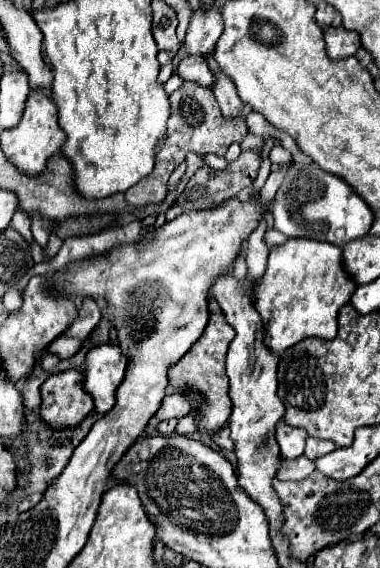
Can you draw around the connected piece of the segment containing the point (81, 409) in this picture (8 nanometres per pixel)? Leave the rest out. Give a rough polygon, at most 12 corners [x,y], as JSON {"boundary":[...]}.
{"boundary":[[81,370],[41,386],[41,418],[55,432],[93,412]]}

